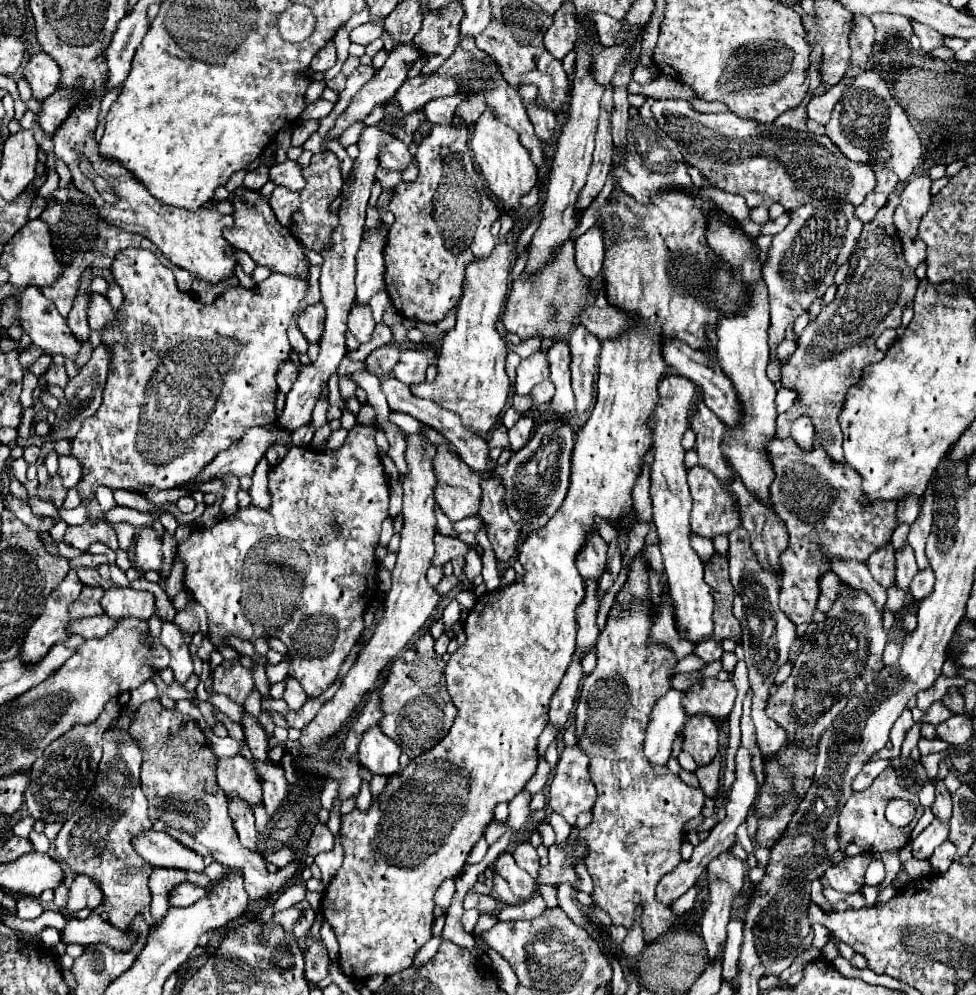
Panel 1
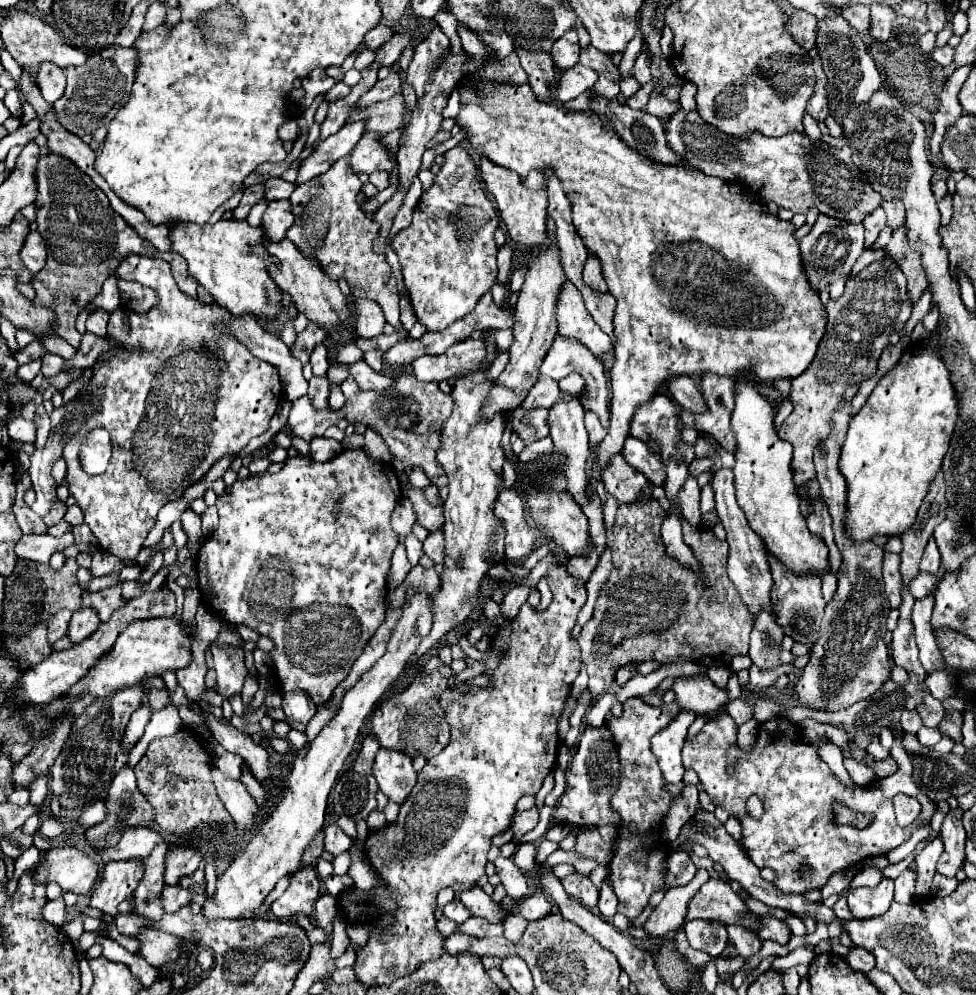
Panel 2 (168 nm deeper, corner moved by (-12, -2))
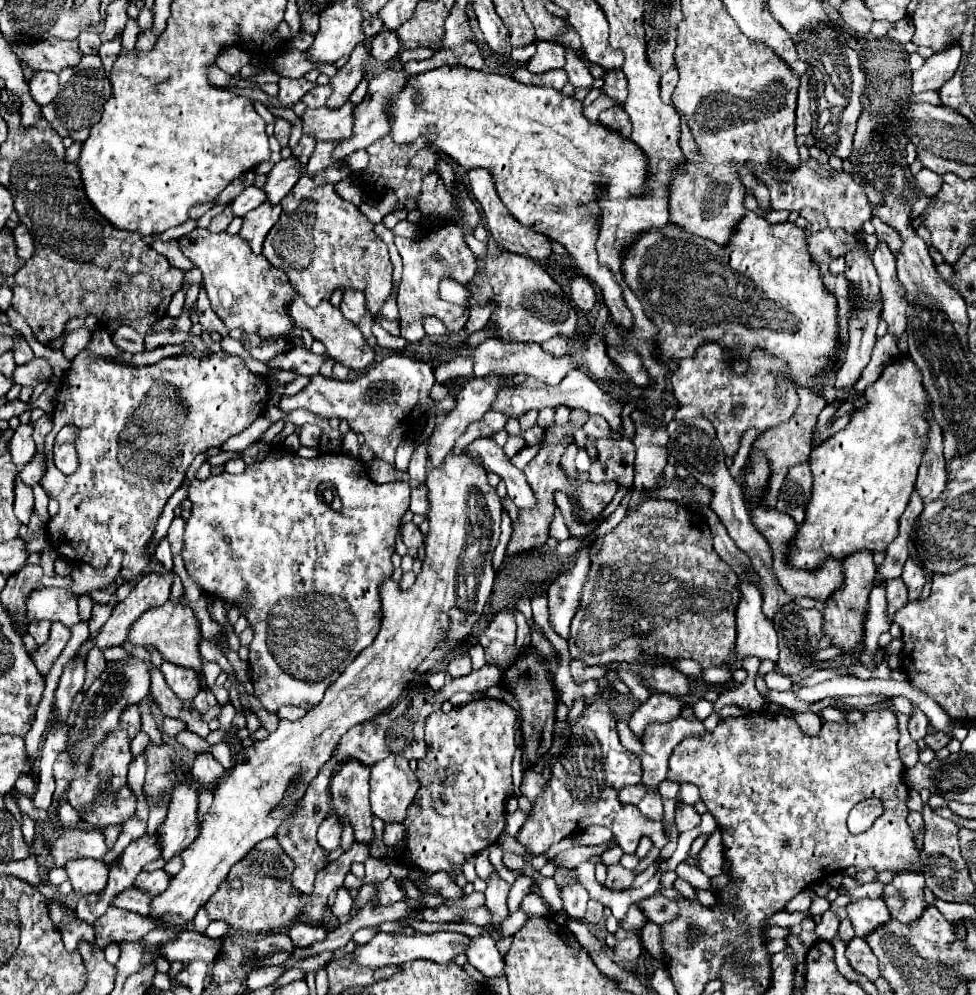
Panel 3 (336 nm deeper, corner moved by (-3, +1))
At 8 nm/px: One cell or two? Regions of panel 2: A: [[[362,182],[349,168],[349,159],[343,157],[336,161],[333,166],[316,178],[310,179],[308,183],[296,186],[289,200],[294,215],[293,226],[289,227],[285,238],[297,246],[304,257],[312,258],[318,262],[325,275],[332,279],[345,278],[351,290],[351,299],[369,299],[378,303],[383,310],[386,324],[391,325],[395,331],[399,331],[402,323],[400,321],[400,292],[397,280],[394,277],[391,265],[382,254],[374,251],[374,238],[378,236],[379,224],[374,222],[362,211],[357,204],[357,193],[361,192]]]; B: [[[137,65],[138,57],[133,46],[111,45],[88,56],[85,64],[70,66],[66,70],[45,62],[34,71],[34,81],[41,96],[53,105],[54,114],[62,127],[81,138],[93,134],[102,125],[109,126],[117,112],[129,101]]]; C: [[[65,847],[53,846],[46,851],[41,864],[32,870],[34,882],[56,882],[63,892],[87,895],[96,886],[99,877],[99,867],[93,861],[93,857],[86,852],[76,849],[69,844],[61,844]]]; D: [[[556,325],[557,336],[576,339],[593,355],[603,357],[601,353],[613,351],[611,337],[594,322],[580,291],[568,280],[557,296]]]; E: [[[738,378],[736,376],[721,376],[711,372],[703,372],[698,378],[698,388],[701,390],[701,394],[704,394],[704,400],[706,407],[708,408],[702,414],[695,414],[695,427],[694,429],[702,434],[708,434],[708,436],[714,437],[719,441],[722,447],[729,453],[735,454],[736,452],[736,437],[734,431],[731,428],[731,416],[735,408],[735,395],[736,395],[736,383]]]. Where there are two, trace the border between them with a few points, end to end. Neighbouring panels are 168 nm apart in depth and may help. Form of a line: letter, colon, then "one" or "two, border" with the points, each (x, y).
A: one
B: two, border (66, 70), (64, 91), (52, 104)
C: one
D: one
E: one

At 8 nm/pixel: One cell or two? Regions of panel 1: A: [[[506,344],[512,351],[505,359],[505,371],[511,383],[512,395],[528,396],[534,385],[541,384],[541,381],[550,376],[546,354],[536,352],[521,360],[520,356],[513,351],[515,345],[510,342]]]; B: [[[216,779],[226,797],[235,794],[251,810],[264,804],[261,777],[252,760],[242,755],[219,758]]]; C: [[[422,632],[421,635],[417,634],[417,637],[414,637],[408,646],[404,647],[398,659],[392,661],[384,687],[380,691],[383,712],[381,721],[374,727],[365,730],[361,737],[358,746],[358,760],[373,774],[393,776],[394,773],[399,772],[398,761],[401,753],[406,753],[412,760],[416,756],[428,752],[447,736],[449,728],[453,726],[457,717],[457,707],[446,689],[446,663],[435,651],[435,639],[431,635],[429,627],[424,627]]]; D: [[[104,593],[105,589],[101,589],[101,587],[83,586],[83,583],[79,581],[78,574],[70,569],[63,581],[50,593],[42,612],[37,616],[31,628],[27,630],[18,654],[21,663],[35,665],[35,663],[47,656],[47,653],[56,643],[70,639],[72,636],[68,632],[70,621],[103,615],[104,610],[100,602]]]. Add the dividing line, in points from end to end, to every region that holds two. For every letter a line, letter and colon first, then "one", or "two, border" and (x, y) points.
A: two, border (522, 360), (515, 369), (516, 376), (513, 388)
B: one
C: two, border (378, 724), (381, 730), (402, 752)
D: two, border (84, 586), (70, 605), (69, 615), (72, 619)

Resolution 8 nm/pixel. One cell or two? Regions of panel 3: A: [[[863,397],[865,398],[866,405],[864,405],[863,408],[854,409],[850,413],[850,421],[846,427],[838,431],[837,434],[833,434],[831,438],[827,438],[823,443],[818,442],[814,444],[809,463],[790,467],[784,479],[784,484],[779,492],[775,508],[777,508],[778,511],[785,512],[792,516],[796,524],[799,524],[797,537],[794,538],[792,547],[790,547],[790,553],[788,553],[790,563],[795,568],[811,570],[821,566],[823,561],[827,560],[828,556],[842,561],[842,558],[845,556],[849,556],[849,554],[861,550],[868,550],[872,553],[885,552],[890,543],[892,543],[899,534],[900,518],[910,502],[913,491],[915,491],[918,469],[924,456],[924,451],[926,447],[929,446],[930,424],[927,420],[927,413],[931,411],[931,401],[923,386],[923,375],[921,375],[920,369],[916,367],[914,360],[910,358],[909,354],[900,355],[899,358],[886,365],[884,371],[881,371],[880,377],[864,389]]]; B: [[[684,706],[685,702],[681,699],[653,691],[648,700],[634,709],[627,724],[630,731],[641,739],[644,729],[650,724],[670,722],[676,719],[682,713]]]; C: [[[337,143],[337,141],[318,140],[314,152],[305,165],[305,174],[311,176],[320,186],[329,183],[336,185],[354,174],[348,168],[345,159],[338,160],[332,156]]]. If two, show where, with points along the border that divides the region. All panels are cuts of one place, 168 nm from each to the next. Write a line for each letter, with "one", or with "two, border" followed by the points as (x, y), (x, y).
A: two, border (809, 463), (808, 465), (813, 476), (811, 496), (805, 507), (803, 522), (799, 525)
B: one
C: one

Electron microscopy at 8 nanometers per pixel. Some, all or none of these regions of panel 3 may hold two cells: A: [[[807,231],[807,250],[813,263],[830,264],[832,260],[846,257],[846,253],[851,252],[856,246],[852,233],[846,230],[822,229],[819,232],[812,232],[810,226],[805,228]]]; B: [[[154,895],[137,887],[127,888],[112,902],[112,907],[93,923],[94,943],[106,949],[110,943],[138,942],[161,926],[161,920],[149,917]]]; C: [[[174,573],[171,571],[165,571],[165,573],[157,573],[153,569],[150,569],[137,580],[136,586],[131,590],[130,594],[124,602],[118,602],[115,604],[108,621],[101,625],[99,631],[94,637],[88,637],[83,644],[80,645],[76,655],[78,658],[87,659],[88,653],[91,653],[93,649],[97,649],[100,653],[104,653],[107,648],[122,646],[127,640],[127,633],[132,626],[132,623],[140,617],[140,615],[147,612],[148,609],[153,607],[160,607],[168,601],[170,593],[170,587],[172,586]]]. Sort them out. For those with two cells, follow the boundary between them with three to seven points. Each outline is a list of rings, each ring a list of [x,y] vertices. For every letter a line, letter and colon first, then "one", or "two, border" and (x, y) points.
A: one
B: two, border (112, 905), (130, 910), (148, 915)
C: one

